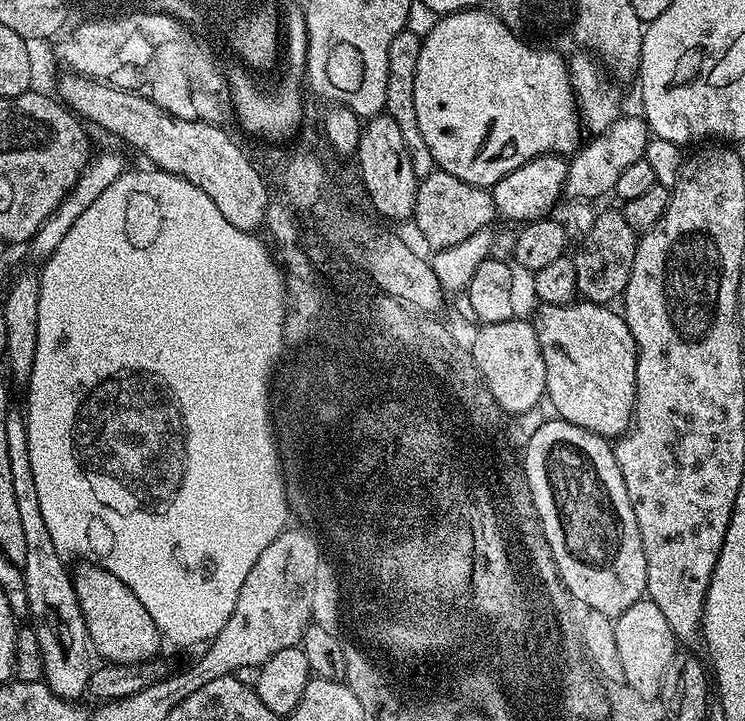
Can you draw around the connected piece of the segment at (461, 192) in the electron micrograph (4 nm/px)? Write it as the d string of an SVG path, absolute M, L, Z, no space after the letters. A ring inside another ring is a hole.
M434 170L425 180L417 183L416 205L412 214L421 238L432 250L458 246L458 242L466 242L470 234L478 234L478 230L488 228L491 220L497 219L498 216L489 189L462 182L462 178L454 178L454 174L439 170Z

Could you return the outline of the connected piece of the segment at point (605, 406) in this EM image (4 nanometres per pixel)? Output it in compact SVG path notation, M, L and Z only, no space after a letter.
M573 302L554 306L553 304L540 304L538 310L540 313L534 316L538 342L542 346L542 362L546 362L546 393L547 403L552 403L552 408L559 419L570 422L574 426L582 426L594 434L605 438L619 438L628 431L632 423L632 411L636 405L636 343L632 337L631 330L626 326L623 315L619 311L611 312L611 307L603 304L594 304L589 302Z

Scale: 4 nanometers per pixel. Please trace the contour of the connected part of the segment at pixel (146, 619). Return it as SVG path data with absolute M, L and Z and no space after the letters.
M95 562L88 563L85 568L75 569L74 583L91 647L113 664L138 664L153 659L159 653L156 651L162 645L162 637L146 606L114 574Z

